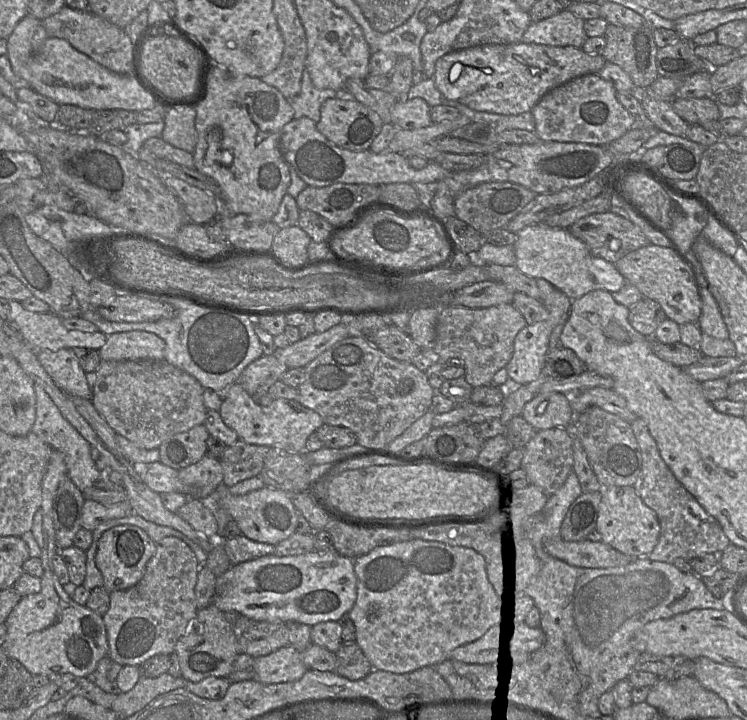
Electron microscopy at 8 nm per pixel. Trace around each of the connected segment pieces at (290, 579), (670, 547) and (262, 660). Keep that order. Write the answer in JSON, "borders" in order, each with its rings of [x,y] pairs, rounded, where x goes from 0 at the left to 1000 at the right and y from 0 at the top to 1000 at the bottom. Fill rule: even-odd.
{"borders":[[[[446,765],[415,767],[406,771],[375,774],[368,769],[312,785],[292,806],[292,824],[285,839],[303,850],[317,850],[343,863],[404,865],[420,869],[430,864],[456,863],[473,844],[478,831],[475,776]]],[[[853,581],[843,590],[858,629],[858,651],[847,676],[862,700],[878,713],[884,728],[881,754],[867,776],[900,783],[906,775],[926,778],[944,769],[967,767],[977,751],[960,722],[905,665],[884,633],[863,585]]],[[[388,896],[360,910],[343,913],[340,925],[340,943],[353,950],[398,946],[412,931],[404,917],[403,906]]]]}

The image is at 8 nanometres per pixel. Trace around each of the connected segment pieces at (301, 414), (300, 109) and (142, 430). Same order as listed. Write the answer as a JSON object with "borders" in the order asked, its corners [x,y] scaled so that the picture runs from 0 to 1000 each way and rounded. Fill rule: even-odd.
{"borders":[[[[317,531],[300,546],[293,574],[304,592],[319,603],[321,611],[333,617],[379,624],[388,629],[411,628],[412,607],[434,589],[424,572],[396,556],[375,553],[359,564],[351,564]]],[[[407,96],[402,129],[383,138],[394,153],[392,165],[408,161],[424,172],[428,167],[430,144],[439,136],[448,136],[450,129],[451,126],[444,124],[426,124],[420,121],[414,100]]],[[[167,500],[167,501],[137,501],[127,517],[127,531],[123,538],[122,557],[134,574],[134,576],[142,583],[146,592],[159,604],[167,607],[174,614],[179,615],[187,622],[197,625],[209,624],[214,618],[228,608],[229,606],[249,600],[260,592],[272,589],[276,581],[277,568],[272,560],[273,538],[254,519],[237,511],[236,508],[222,503],[221,500]]]]}

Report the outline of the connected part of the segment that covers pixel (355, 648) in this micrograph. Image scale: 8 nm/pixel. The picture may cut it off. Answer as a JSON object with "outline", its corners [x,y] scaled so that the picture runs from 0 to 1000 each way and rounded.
{"outline":[[[477,889],[459,892],[448,908],[451,911],[448,933],[467,944],[486,943],[501,931]]]}

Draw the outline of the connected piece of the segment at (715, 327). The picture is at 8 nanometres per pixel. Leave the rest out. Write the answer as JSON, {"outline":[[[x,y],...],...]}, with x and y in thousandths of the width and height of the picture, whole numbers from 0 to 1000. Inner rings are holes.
{"outline":[[[928,340],[921,349],[921,356],[916,356],[916,361],[918,361],[928,374],[936,397],[940,432],[934,444],[934,453],[938,461],[960,471],[975,471],[976,463],[973,453],[957,414],[948,401],[948,393],[940,369],[928,351]]]}

